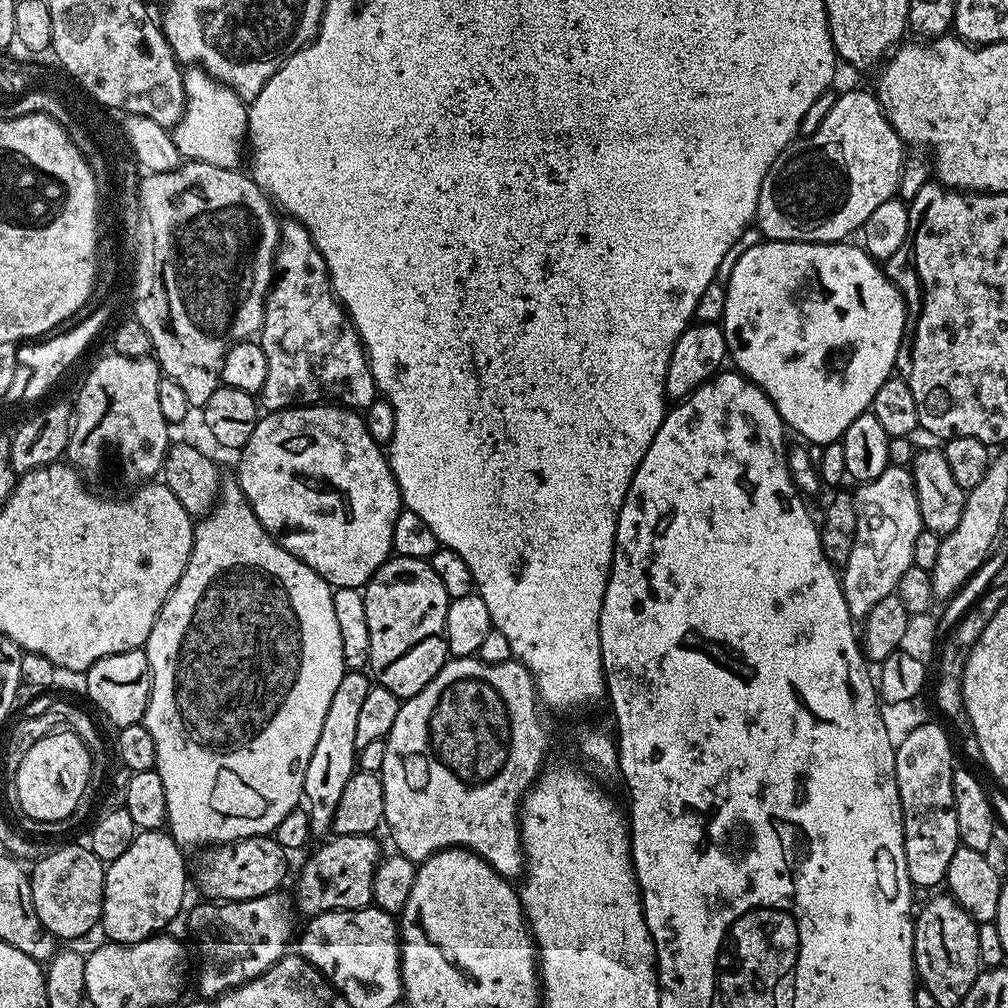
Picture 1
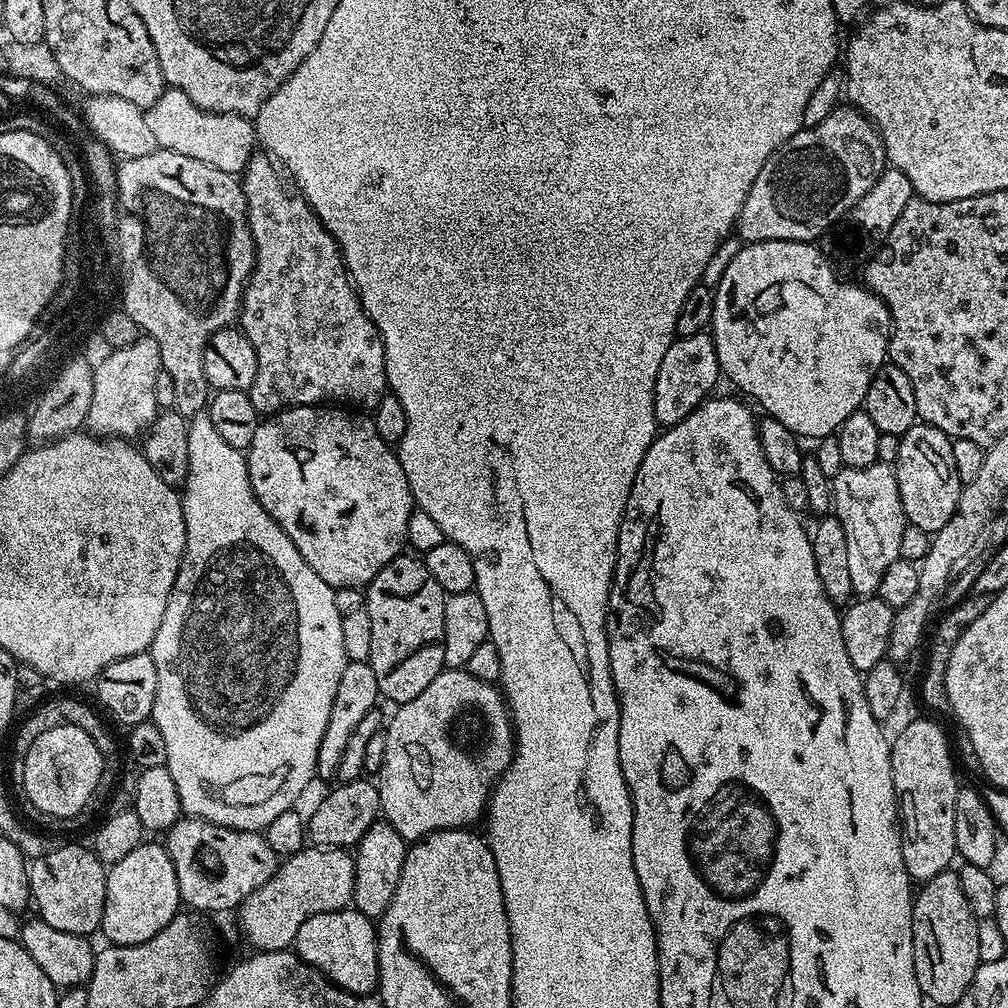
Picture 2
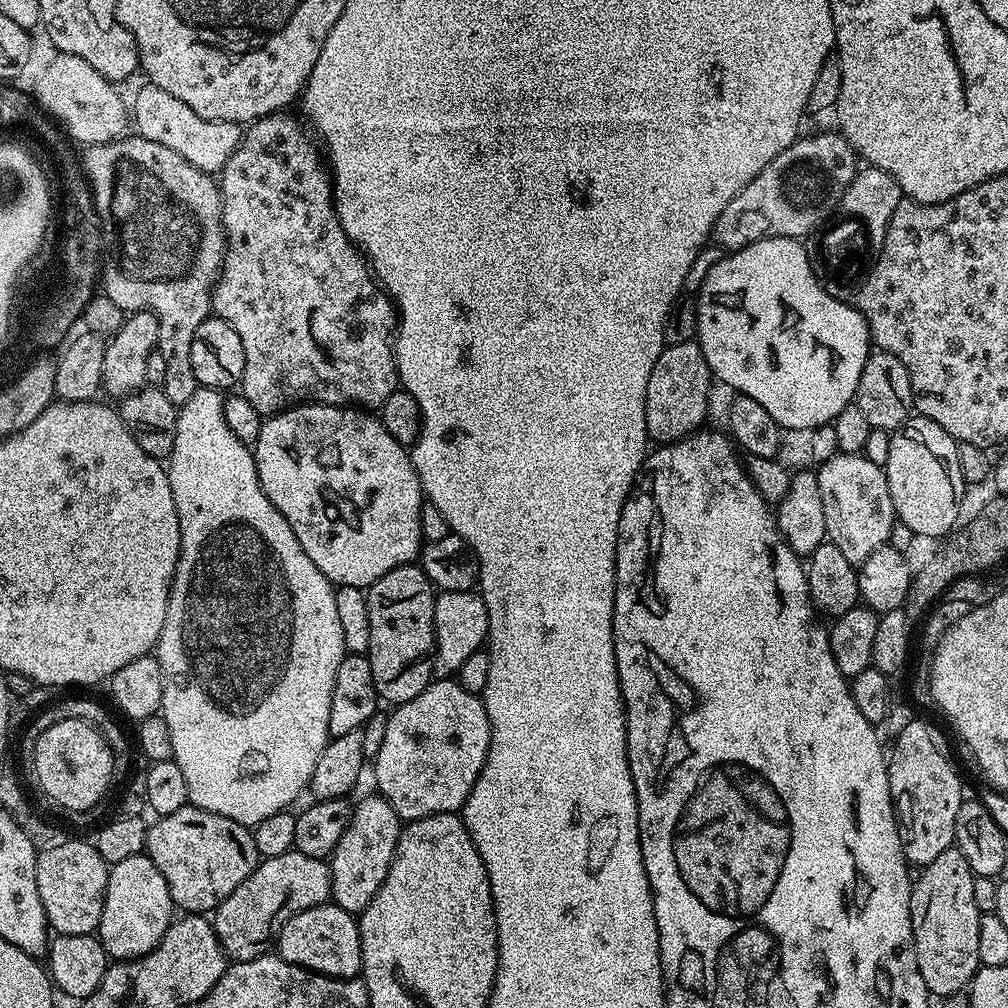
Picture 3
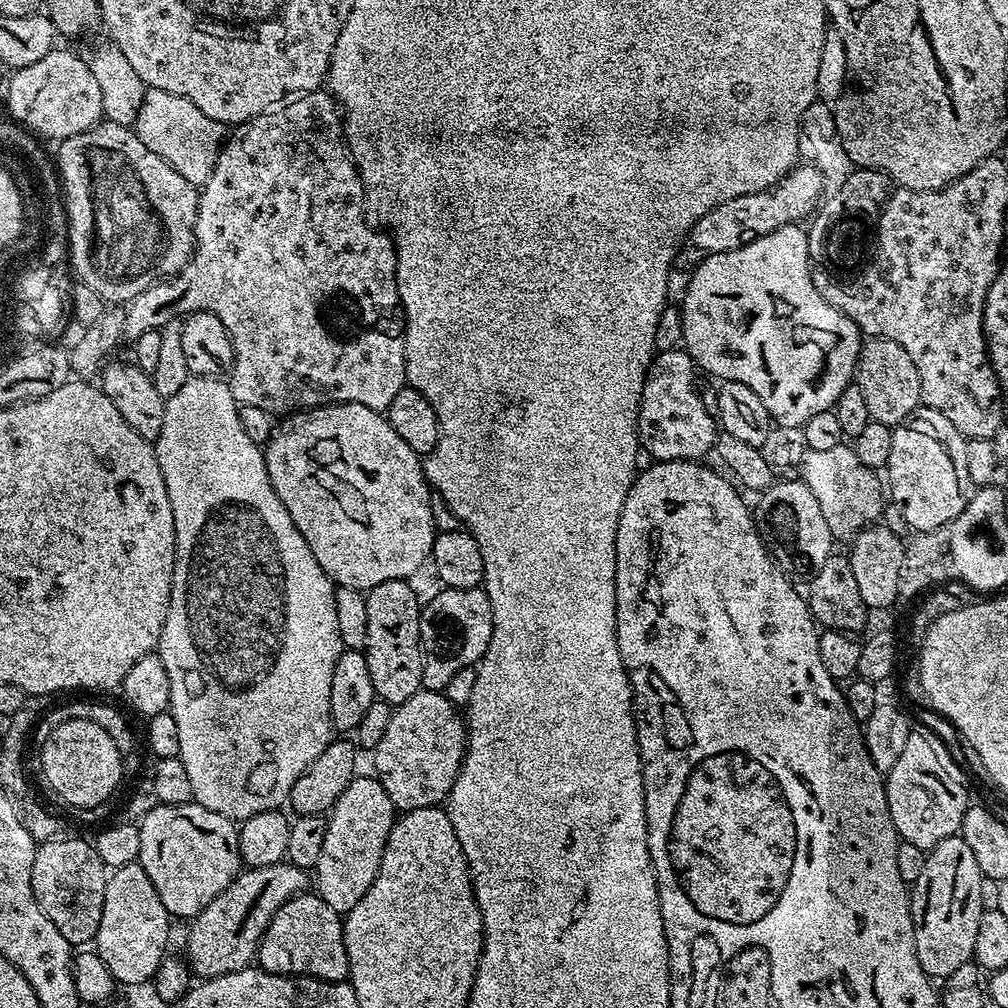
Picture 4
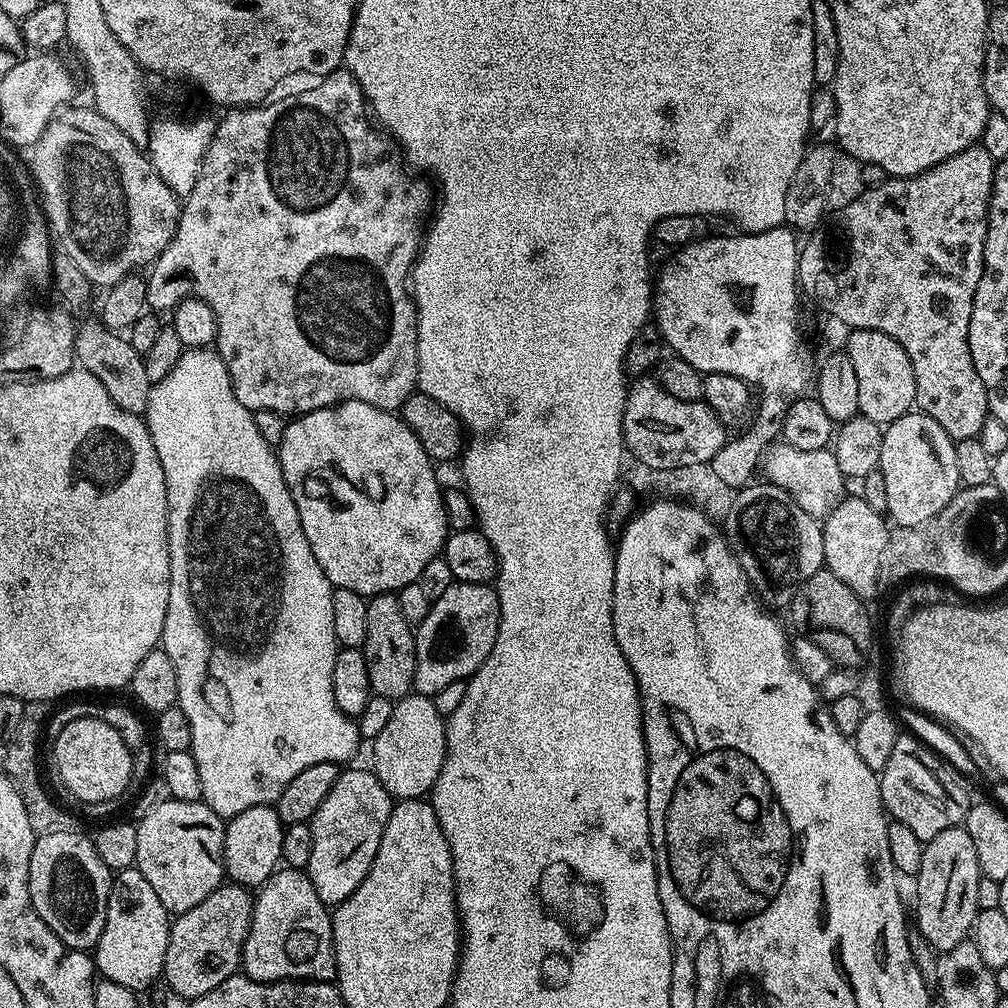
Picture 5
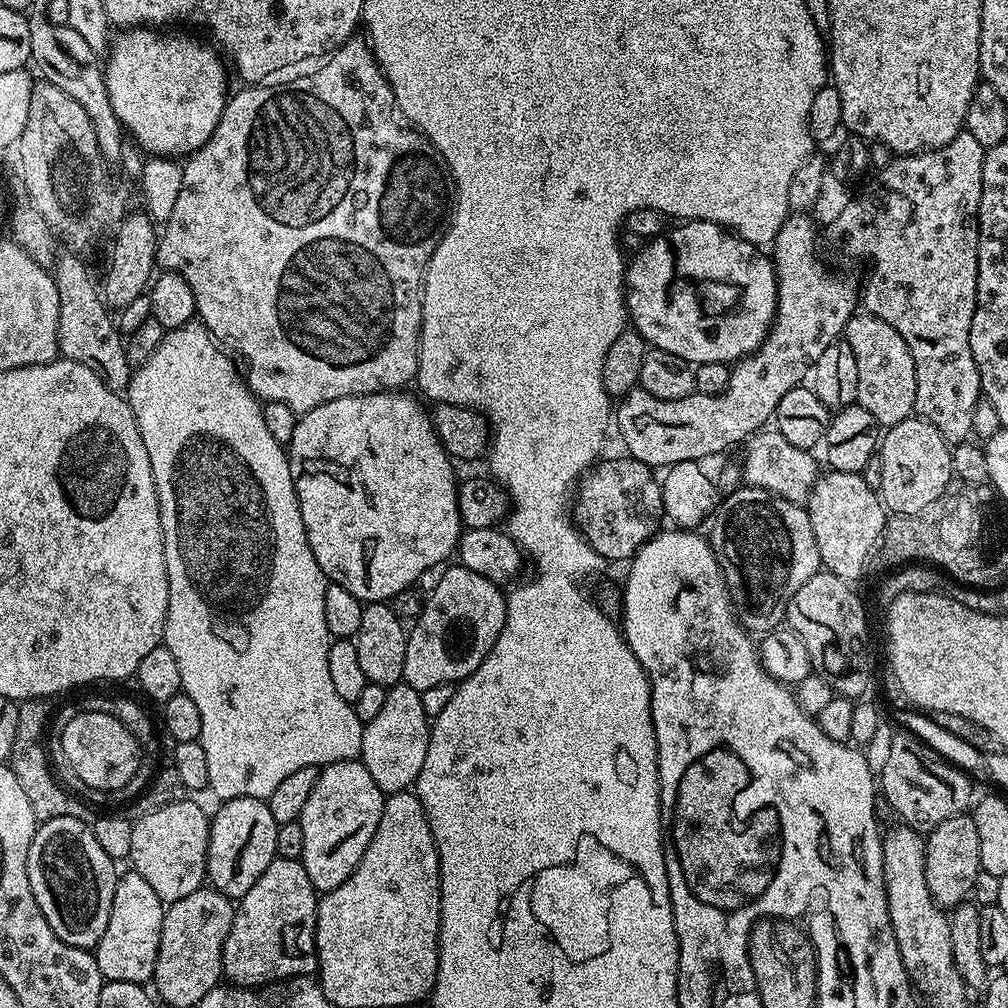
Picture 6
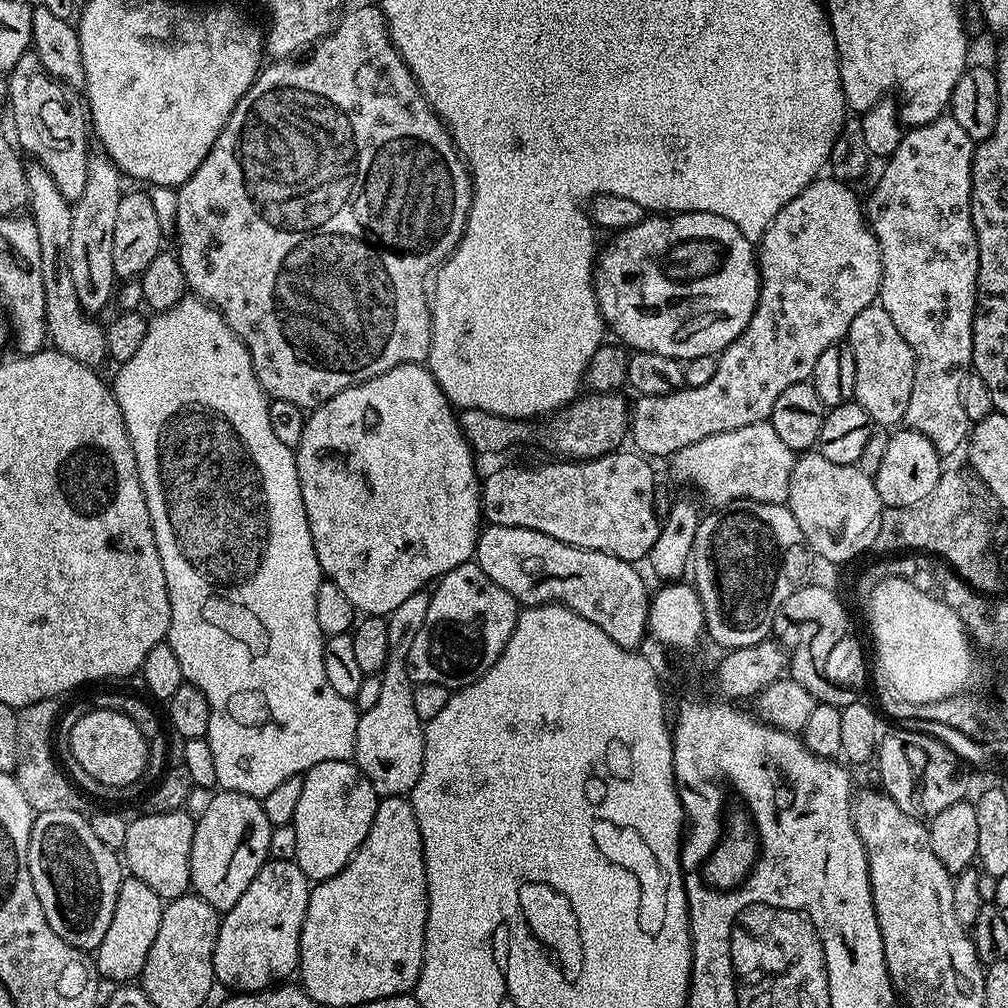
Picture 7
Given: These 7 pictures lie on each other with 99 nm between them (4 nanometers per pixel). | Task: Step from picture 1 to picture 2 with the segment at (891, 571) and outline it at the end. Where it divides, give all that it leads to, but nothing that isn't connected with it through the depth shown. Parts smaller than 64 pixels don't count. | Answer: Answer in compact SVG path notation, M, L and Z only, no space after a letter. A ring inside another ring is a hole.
M842 462L834 471L827 473L826 480L828 480L826 507L831 514L833 527L843 538L843 545L846 546L846 559L850 561L850 574L858 586L871 585L883 567L898 555L900 535L905 526L894 474L887 464Z

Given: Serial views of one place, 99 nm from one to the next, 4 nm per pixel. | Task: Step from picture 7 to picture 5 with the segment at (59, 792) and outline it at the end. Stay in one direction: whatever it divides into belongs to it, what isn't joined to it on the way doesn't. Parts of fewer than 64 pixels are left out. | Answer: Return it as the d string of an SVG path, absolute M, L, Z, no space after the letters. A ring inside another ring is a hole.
M29 700L25 703L16 731L11 733L10 739L7 741L7 743L9 742L8 753L4 756L4 768L2 768L3 775L9 776L12 779L12 785L18 790L18 794L26 806L30 826L37 836L74 832L78 828L75 818L62 805L52 801L51 794L44 789L44 784L40 781L40 768L36 765L36 743L40 740L40 728L42 732L42 725L47 716L44 708L40 708L40 700Z

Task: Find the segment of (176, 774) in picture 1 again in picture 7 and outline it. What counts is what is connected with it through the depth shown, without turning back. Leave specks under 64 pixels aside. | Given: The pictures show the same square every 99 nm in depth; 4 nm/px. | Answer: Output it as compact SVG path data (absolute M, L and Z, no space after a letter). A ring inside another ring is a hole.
M185 298L179 300L170 310L157 312L149 319L146 336L143 338L141 346L131 355L128 361L121 363L116 369L118 369L116 381L113 379L110 387L116 396L118 406L122 410L122 418L128 431L130 446L134 446L134 458L138 462L138 478L142 482L142 494L146 494L146 510L150 510L150 522L154 526L154 542L158 546L158 558L162 558L162 574L166 574L166 590L170 598L170 626L168 627L166 643L172 647L174 654L178 657L178 663L182 665L182 674L185 681L194 685L198 690L202 690L206 694L206 702L210 702L210 726L208 727L206 739L210 746L210 751L214 753L214 774L216 775L217 785L226 792L241 792L247 796L262 798L266 794L270 794L270 790L275 790L281 782L286 782L286 778L309 772L314 766L318 766L318 762L352 760L356 754L356 727L360 718L355 703L342 698L342 694L338 694L334 690L334 686L330 686L330 682L326 679L326 666L322 666L322 654L324 653L324 641L326 638L322 634L322 630L318 630L318 614L312 612L312 603L318 599L318 586L322 583L322 573L320 571L320 563L318 562L318 554L314 550L314 542L310 534L308 519L306 518L306 506L302 502L302 486L298 482L296 454L293 449L287 448L275 436L273 428L270 427L270 414L268 413L269 397L254 374L254 366L252 365L248 348L236 337L234 330L225 322L217 308L212 307L212 305L199 298Z

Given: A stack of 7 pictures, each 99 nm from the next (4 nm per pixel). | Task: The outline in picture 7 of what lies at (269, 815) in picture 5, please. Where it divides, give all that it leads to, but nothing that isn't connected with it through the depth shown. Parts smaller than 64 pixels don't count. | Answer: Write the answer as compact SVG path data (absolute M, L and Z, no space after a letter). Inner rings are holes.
M223 790L217 791L216 794L205 806L204 813L195 817L194 842L190 846L190 888L195 895L210 902L210 906L214 906L217 912L223 914L229 912L234 902L242 898L242 894L246 894L246 886L254 882L254 874L258 874L258 870L269 859L268 847L274 826L266 818L264 805L257 797Z

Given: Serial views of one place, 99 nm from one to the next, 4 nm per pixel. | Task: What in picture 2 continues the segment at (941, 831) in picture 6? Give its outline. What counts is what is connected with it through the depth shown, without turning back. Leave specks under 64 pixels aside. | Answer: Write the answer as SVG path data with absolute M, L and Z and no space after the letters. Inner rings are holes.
M955 871L940 872L934 878L923 881L924 888L915 893L912 902L912 945L914 946L914 974L918 978L920 994L925 1001L936 1004L955 1006L966 994L970 982L980 965L978 958L978 926L977 917L970 910L970 902L966 902L966 894L962 892L962 882Z

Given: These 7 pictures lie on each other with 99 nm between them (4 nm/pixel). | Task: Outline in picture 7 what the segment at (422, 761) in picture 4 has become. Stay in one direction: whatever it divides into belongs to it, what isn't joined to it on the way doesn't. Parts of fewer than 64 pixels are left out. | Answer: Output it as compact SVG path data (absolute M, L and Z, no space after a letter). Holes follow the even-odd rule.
M421 590L410 594L398 610L388 615L388 660L384 663L384 671L379 673L381 690L378 694L378 702L365 712L359 713L360 721L356 727L356 754L354 763L360 767L362 774L370 778L377 797L408 796L412 787L418 782L418 774L422 774L422 758L424 757L424 724L414 711L414 685L408 677L407 659L410 654L410 646L414 646L414 638L418 630L426 623L426 610L430 610L430 595Z

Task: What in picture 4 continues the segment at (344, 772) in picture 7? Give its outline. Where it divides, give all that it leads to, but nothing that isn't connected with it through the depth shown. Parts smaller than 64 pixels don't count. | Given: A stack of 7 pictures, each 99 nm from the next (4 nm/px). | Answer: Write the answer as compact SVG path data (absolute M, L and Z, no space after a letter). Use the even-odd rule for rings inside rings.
M357 775L350 786L342 790L342 798L338 798L331 812L327 813L328 825L326 836L322 838L322 854L318 854L314 869L315 895L320 896L330 910L347 914L358 906L362 894L374 886L374 878L378 878L378 866L382 866L382 854L397 815L398 810L390 802L390 794L382 790L375 775Z

